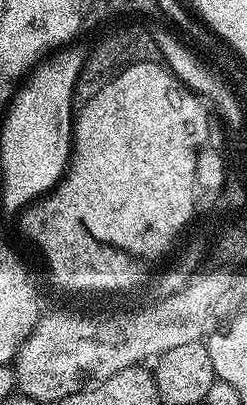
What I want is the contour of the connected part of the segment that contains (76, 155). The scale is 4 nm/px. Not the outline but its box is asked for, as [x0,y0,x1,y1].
[18,61,209,291]

